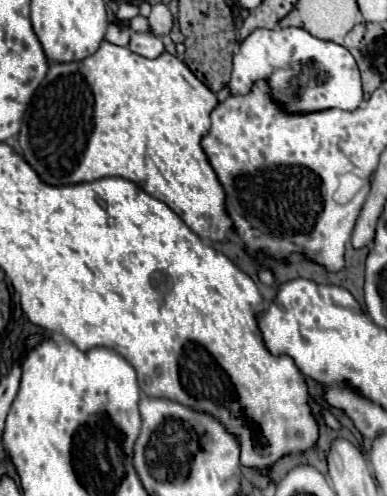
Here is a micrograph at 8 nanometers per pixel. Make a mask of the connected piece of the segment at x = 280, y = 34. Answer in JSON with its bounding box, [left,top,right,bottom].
[230,28,362,112]

